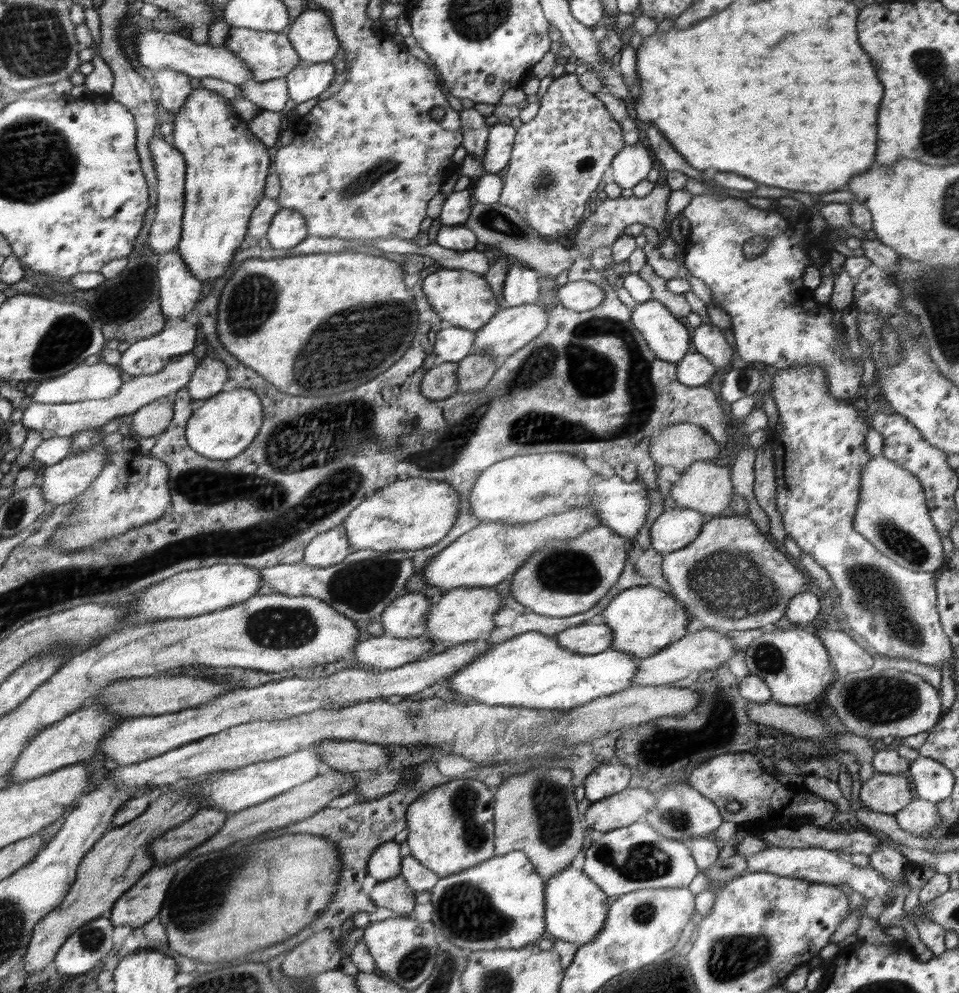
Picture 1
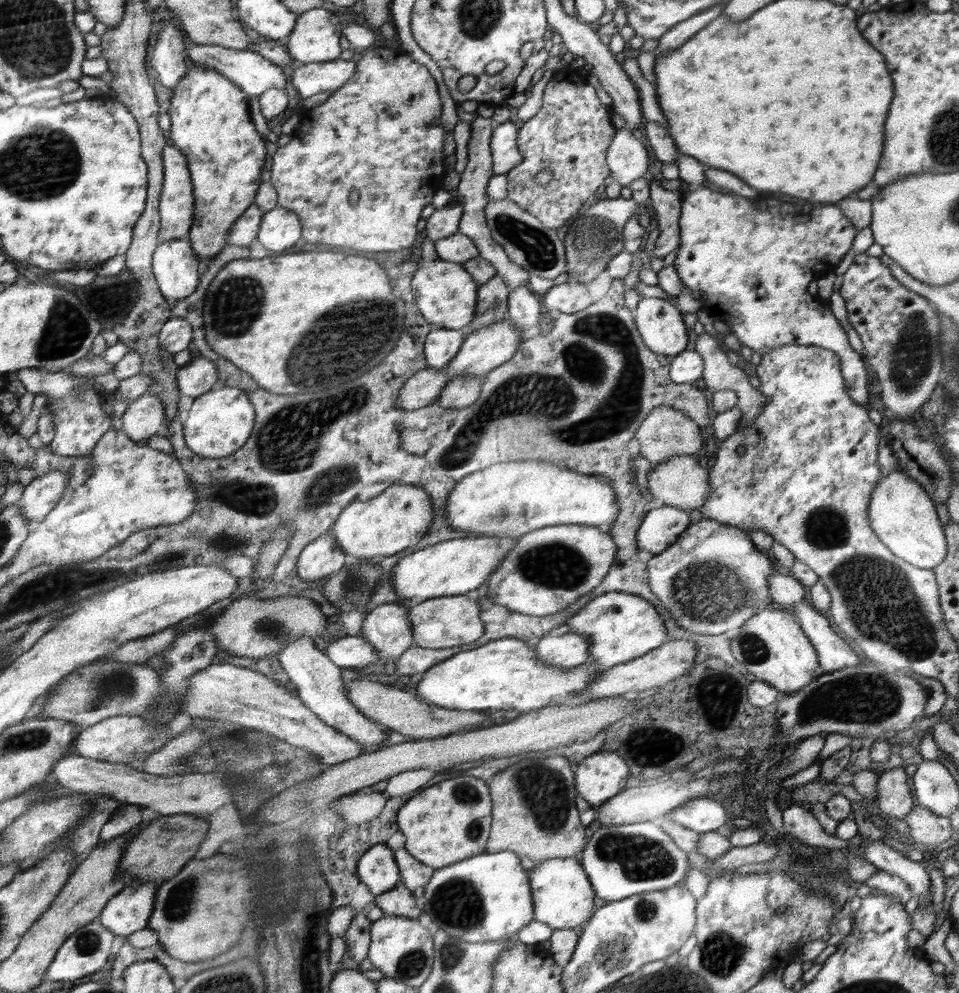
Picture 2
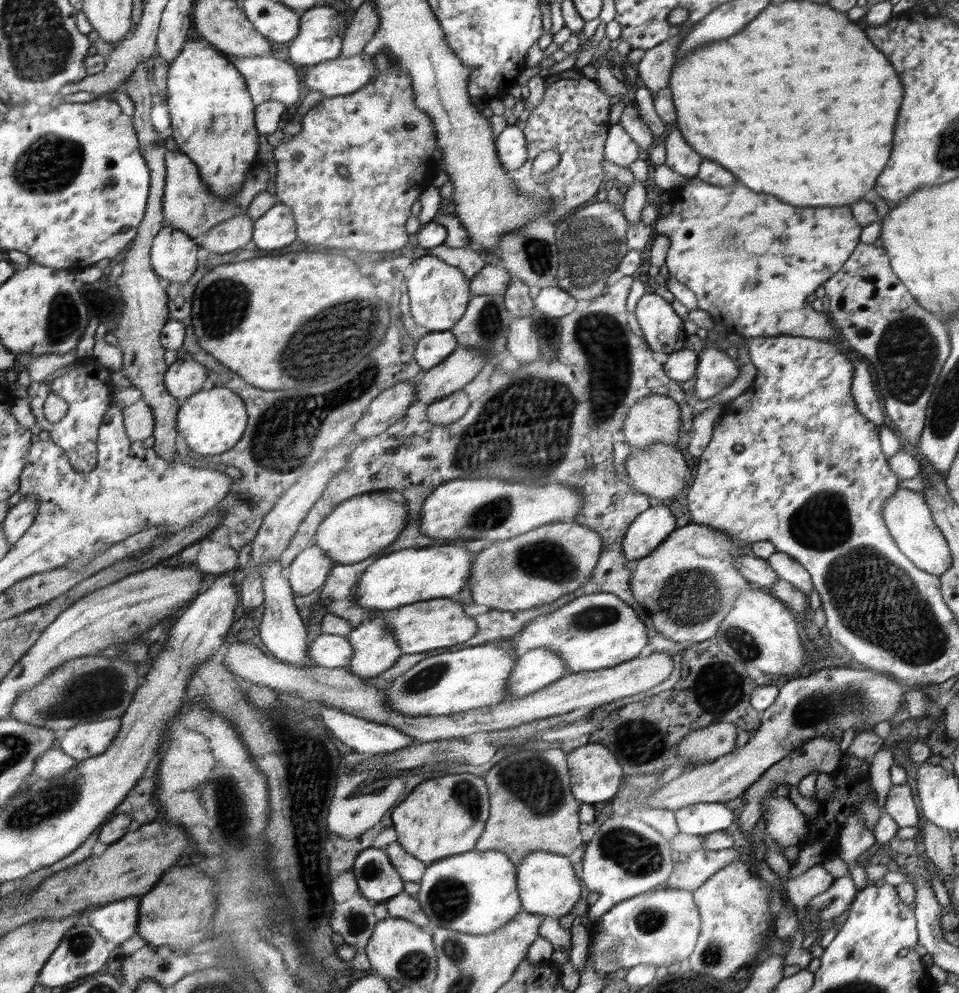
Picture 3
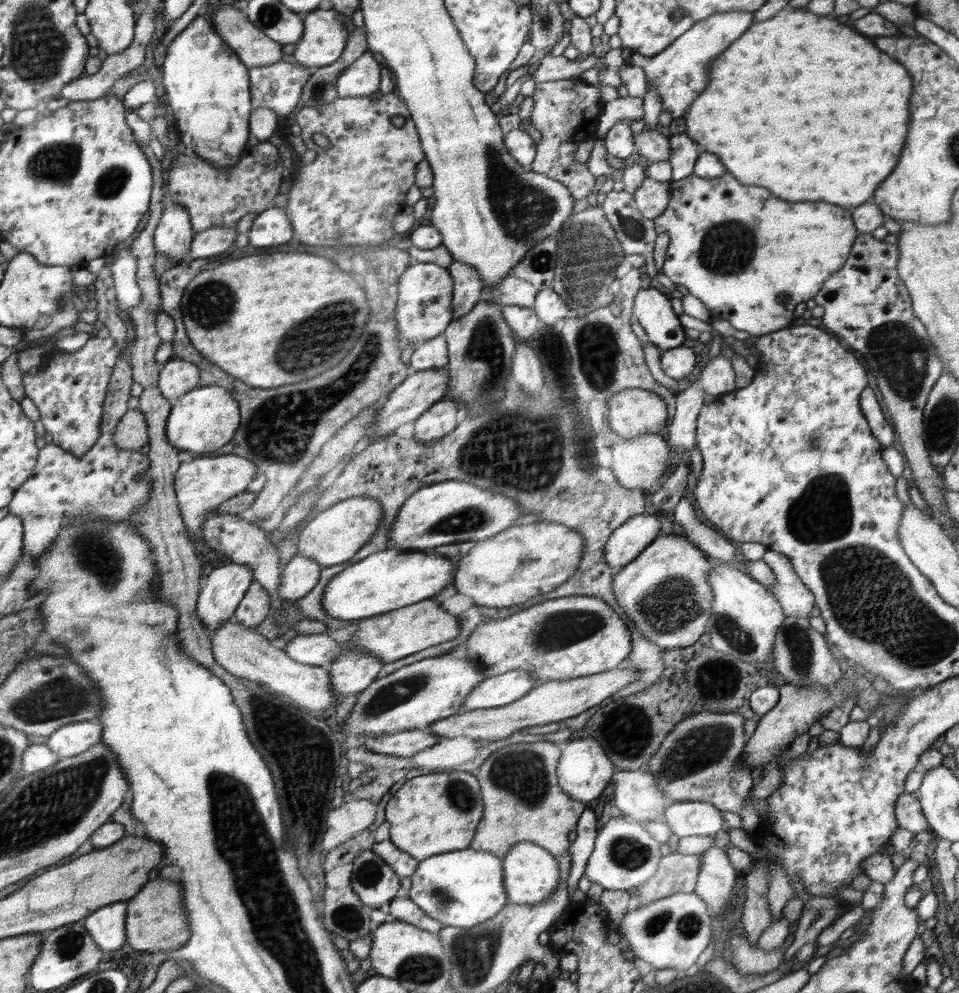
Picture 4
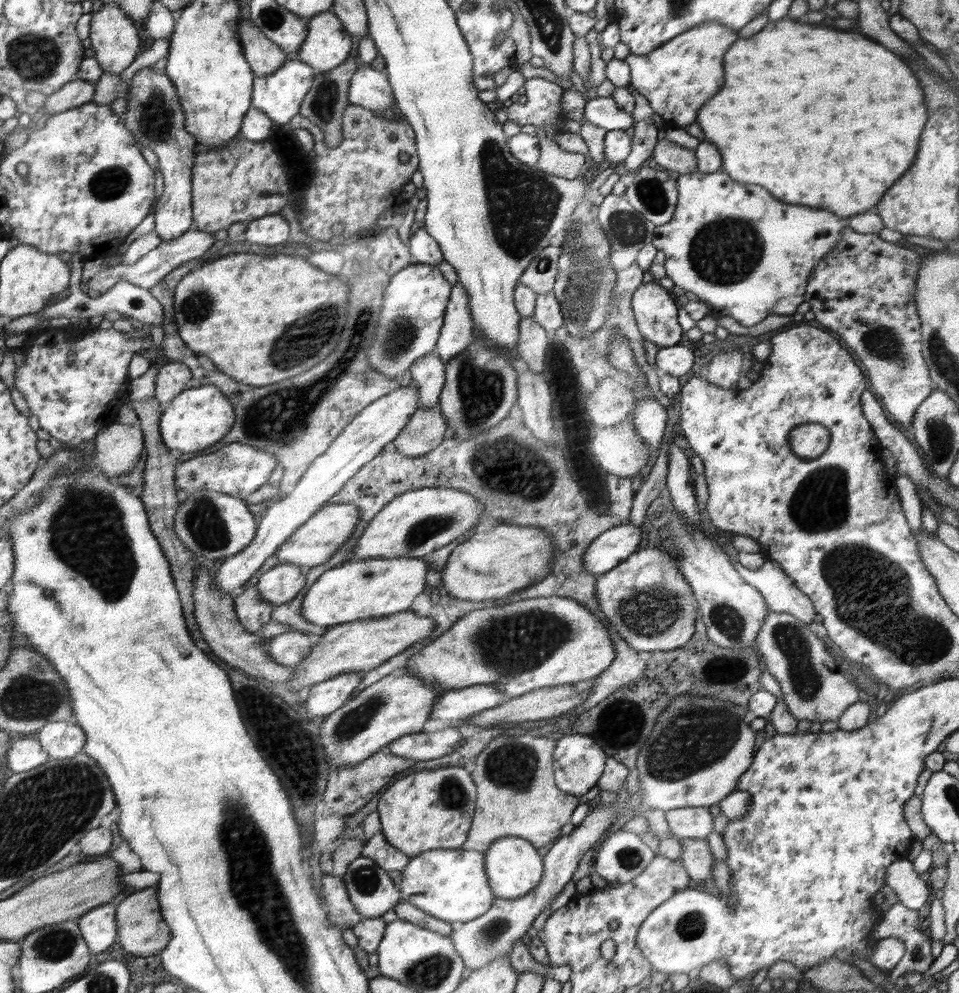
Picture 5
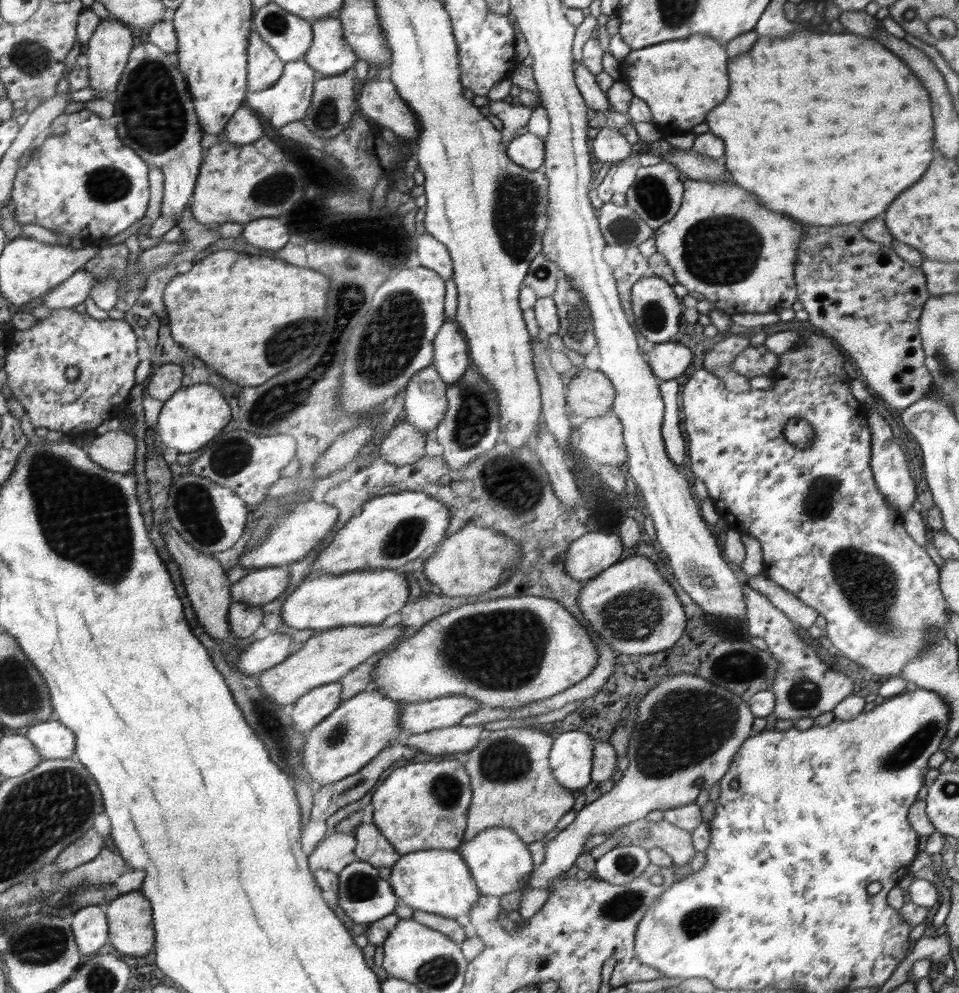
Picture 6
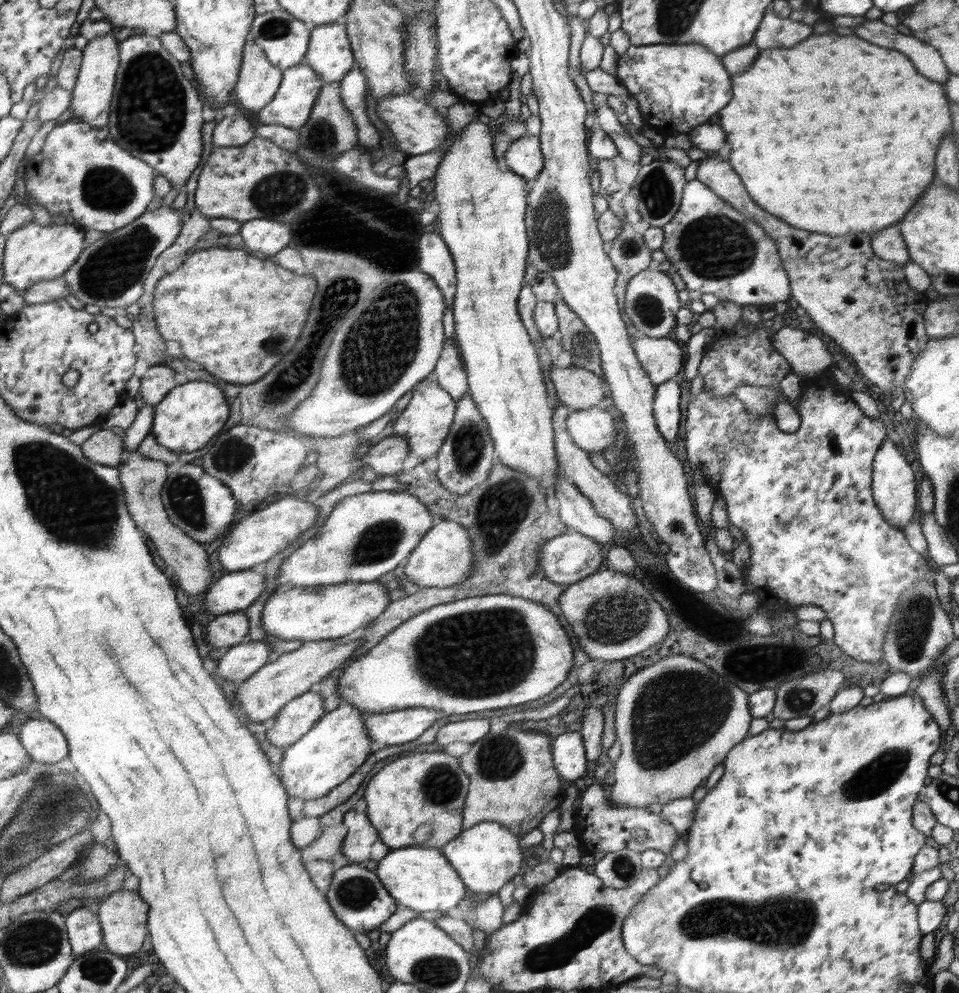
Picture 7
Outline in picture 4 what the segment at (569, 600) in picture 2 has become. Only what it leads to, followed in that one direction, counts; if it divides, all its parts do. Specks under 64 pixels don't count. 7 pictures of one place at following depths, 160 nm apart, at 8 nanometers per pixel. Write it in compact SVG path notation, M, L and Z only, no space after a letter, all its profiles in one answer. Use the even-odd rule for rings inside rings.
M538 521L513 525L497 536L466 546L454 585L457 592L473 598L476 605L494 608L519 605L566 583L581 564L583 546L585 539L565 524Z

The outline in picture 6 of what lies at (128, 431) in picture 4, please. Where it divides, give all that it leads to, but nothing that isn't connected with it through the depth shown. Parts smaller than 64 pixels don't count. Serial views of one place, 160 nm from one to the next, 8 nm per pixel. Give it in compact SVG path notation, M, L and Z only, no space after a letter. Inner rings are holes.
M117 425L103 428L89 448L89 456L96 464L112 472L132 473L136 440Z

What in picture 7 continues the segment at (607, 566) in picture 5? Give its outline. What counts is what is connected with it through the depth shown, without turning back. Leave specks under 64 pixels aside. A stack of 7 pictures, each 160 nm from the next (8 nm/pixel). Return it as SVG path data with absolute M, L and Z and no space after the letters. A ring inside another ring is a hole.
M575 531L547 540L539 548L539 561L546 578L558 584L574 584L594 574L604 555L602 545Z

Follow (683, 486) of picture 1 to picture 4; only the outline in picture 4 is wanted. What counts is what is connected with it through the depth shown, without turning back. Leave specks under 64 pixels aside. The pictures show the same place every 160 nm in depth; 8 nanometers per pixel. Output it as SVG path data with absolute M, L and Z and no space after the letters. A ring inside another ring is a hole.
M645 432L634 438L621 439L615 437L610 447L612 455L611 471L617 480L626 488L642 488L648 491L661 482L671 462L669 446L664 434L650 434Z

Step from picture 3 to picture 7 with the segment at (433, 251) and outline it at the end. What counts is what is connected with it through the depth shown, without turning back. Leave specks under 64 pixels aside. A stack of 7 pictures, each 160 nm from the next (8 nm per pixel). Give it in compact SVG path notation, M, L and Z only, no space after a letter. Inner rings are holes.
M445 338L434 374L437 384L445 389L455 402L469 392L469 379L464 360L462 360L460 349L452 339Z

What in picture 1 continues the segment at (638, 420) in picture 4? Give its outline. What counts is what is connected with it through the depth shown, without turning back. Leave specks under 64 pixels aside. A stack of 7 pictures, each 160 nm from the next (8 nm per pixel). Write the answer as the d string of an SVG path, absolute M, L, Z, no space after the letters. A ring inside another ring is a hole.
M696 424L667 426L651 439L651 456L662 466L674 466L682 473L698 460L714 463L720 446Z

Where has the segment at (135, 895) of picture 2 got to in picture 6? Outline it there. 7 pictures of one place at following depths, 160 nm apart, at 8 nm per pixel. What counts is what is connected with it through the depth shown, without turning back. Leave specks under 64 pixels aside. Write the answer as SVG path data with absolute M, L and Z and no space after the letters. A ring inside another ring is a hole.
M107 904L82 907L73 914L72 927L82 953L96 954L109 941Z

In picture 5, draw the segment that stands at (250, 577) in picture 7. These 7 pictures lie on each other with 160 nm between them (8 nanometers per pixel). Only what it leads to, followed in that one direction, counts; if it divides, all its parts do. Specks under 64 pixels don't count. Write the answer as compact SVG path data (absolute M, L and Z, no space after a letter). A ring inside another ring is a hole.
M278 563L258 579L256 588L274 606L292 600L306 584L306 572L297 564Z

